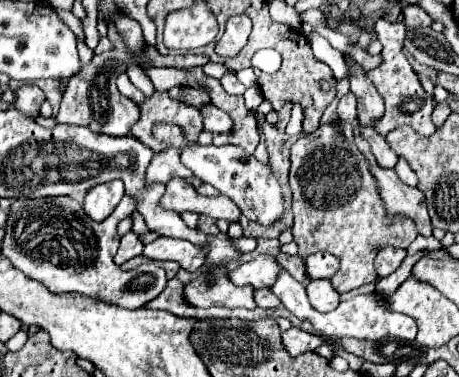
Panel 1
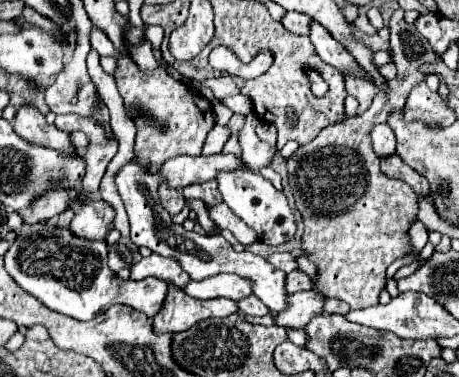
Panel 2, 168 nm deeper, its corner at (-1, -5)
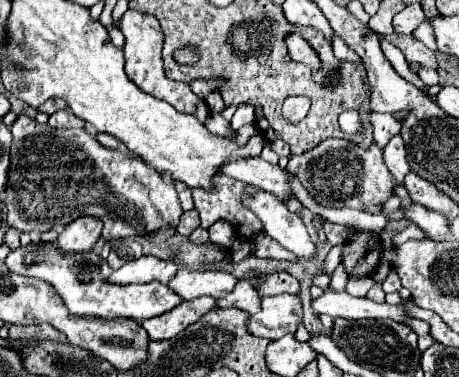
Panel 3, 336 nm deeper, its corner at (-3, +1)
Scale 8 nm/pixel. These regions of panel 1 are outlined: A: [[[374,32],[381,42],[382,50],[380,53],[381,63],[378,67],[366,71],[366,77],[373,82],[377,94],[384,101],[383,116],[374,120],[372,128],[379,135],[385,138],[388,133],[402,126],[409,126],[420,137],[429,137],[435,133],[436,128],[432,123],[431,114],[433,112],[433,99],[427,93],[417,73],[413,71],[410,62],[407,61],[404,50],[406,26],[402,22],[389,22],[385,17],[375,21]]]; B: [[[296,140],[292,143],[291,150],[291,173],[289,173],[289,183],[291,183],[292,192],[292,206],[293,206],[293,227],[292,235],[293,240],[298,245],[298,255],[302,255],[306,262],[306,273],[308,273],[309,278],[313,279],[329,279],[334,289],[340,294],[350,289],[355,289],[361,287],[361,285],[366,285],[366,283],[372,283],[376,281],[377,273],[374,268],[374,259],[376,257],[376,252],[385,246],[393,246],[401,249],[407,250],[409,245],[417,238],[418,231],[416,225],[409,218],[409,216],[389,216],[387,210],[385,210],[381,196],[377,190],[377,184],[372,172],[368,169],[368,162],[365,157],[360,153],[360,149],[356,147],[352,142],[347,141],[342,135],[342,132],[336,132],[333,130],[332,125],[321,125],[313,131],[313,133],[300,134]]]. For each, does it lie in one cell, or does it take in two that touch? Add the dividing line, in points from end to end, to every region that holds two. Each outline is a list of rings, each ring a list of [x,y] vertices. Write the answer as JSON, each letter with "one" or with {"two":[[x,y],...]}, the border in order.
{"A":"one","B":{"two":[[305,258],[309,254],[320,250],[325,250],[335,256],[338,267],[331,279]]}}

